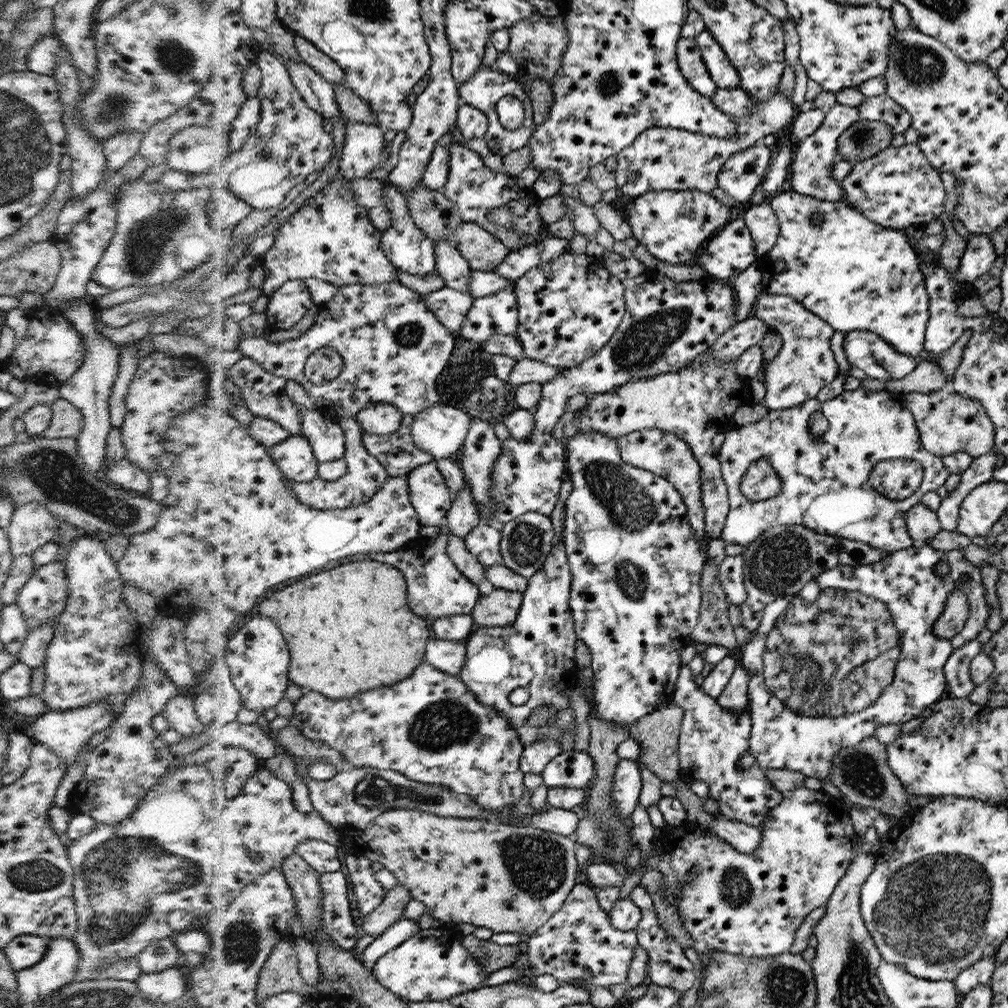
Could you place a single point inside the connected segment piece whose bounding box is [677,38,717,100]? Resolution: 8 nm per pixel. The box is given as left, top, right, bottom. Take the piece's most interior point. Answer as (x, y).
(689, 58)

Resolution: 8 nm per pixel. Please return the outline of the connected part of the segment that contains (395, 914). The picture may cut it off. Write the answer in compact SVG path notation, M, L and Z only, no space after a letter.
M405 884L388 890L386 900L371 915L367 916L364 930L373 936L382 936L389 928L405 918L405 912L414 899L411 890Z

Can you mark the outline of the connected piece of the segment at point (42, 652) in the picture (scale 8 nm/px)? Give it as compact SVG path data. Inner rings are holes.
M52 622L44 624L42 628L29 631L17 660L26 663L31 670L44 664L47 648L53 639L54 631L55 628Z

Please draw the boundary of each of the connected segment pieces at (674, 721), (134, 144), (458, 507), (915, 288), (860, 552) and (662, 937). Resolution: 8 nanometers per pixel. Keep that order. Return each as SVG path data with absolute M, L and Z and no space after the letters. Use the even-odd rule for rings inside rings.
M671 700L660 708L646 716L639 718L629 728L630 736L639 742L641 746L641 756L638 762L652 771L662 782L678 782L681 779L681 760L678 756L679 734L681 733L681 722L684 711Z
M122 131L103 142L107 168L113 172L119 171L129 160L139 152L144 133Z
M465 476L463 483L465 485L461 492L454 496L454 504L449 512L446 530L456 536L461 536L465 540L465 536L482 523L482 518L477 513L478 504L474 502L472 490L469 488Z
M786 188L768 198L768 203L772 206L774 213L777 215L780 223L780 233L777 238L777 244L773 246L773 250L764 257L758 260L759 269L762 273L762 286L764 294L771 295L786 295L792 296L802 303L802 306L809 308L814 314L819 315L825 319L830 326L840 332L849 333L854 330L869 330L881 335L886 342L889 342L900 354L908 355L910 357L925 357L925 330L929 324L929 293L925 286L925 275L922 274L920 267L920 259L918 258L918 251L913 247L909 241L909 235L905 231L888 227L882 227L877 223L870 221L862 212L848 207L848 204L840 201L828 201L825 199L814 198L806 194L798 194L793 190ZM818 213L822 218L820 224L815 224L813 216Z
M799 524L772 526L761 534L752 545L745 546L741 554L745 560L744 578L746 595L749 596L740 605L742 627L754 632L760 626L766 605L780 596L798 596L802 588L812 583L824 570L834 566L858 566L872 564L886 558L892 552L870 547L861 541L848 540L830 534L818 534ZM836 556L836 558L834 558Z
M637 885L629 895L629 899L641 907L641 922L635 929L637 941L649 954L648 983L658 986L669 986L677 990L681 996L690 990L694 984L694 964L684 955L682 947L678 946L674 939L666 932L665 928L658 922L657 914L653 905L652 897L641 885Z

